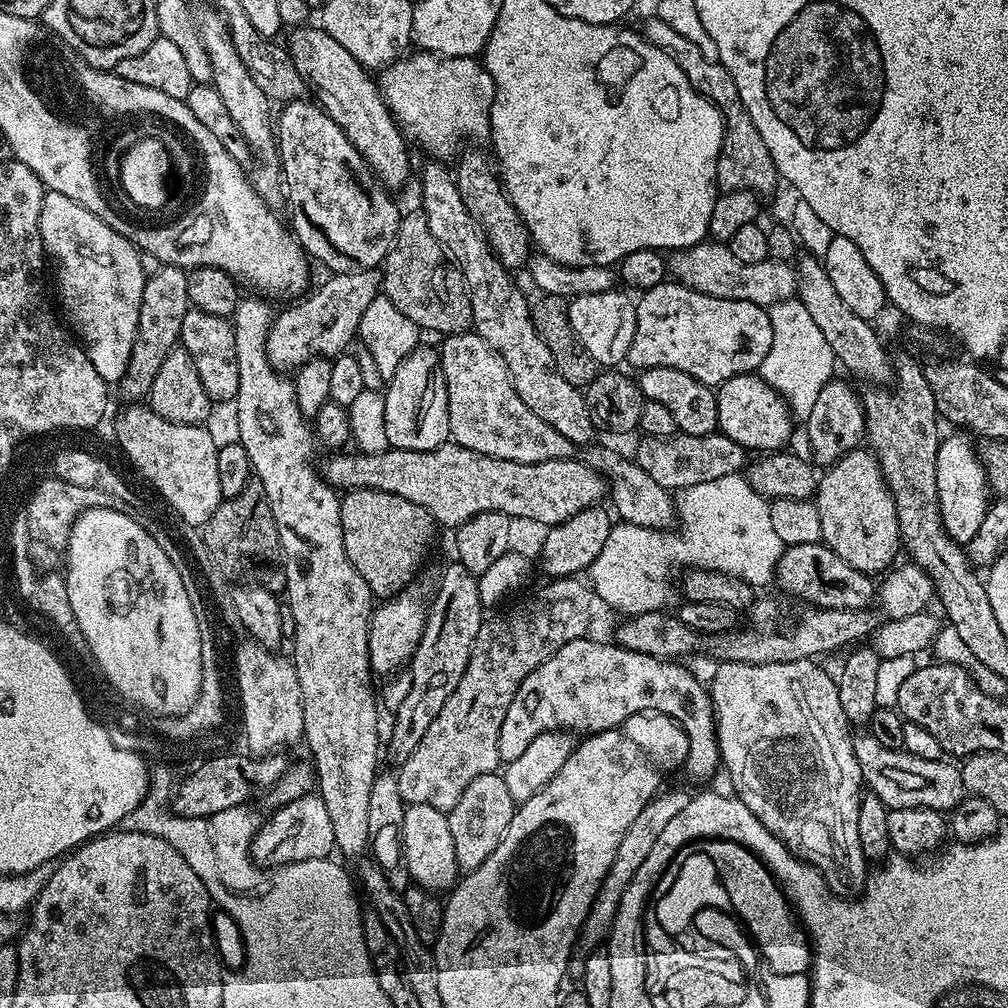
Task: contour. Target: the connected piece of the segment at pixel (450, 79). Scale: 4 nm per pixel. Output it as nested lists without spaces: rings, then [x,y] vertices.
[[[423,50],[413,51],[405,54],[393,64],[379,73],[378,87],[386,106],[391,110],[392,116],[400,126],[400,132],[405,141],[417,144],[429,152],[429,157],[444,158],[452,152],[452,147],[459,142],[463,136],[469,136],[469,141],[487,141],[490,136],[488,126],[488,114],[492,106],[494,89],[490,74],[485,72],[484,65],[479,59],[471,56],[454,58],[453,56],[436,56],[432,52]]]

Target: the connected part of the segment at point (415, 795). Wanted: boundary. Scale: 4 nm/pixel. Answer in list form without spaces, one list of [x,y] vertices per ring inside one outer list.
[[[552,578],[547,583],[548,585],[545,588],[538,589],[533,596],[526,597],[521,602],[520,609],[517,612],[508,612],[505,616],[494,617],[493,620],[492,617],[485,619],[484,625],[478,630],[478,638],[474,638],[474,650],[470,654],[466,674],[462,674],[462,682],[458,682],[458,686],[454,686],[454,694],[450,694],[450,698],[446,698],[446,706],[442,706],[438,718],[434,718],[434,722],[430,722],[430,726],[426,729],[426,735],[422,737],[422,742],[418,742],[418,746],[414,746],[411,754],[399,765],[396,772],[396,781],[398,782],[398,794],[402,794],[405,805],[434,806],[439,812],[447,814],[458,802],[458,798],[462,798],[466,786],[470,786],[470,782],[474,782],[474,778],[480,777],[481,774],[490,774],[497,771],[502,764],[500,751],[498,750],[498,734],[502,734],[502,721],[506,719],[506,710],[510,710],[510,702],[514,698],[514,694],[518,694],[518,686],[522,686],[522,682],[531,672],[536,672],[538,666],[542,666],[542,662],[546,662],[546,658],[550,658],[558,650],[562,650],[562,646],[566,646],[566,642],[579,640],[587,633],[584,631],[587,630],[588,623],[592,620],[592,604],[594,605],[594,593],[591,587],[580,578]]]

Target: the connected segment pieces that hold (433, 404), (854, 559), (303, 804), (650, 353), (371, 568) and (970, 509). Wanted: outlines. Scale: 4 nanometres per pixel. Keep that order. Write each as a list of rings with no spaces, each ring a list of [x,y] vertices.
[[[417,346],[409,356],[402,358],[402,366],[394,370],[391,380],[387,381],[382,395],[386,406],[386,438],[389,445],[402,450],[434,450],[449,439],[448,399],[446,398],[446,378],[442,374],[440,353],[435,347]]]
[[[861,446],[853,452],[848,452],[838,462],[827,465],[825,472],[828,473],[819,477],[814,497],[818,518],[822,522],[822,543],[842,558],[843,562],[849,563],[854,570],[862,571],[871,577],[875,577],[876,572],[887,573],[893,567],[892,559],[895,558],[896,551],[901,551],[902,541],[898,526],[898,510],[884,481],[880,463],[867,447]]]
[[[309,794],[294,798],[286,806],[275,809],[269,820],[261,823],[252,838],[250,855],[261,866],[275,866],[290,862],[306,862],[310,858],[319,860],[331,857],[336,847],[334,826],[330,823],[330,813],[326,811],[326,802],[318,794]]]
[[[665,282],[639,293],[636,300],[634,342],[630,342],[627,363],[633,364],[636,370],[682,370],[682,374],[690,374],[690,378],[698,378],[698,382],[719,386],[738,374],[755,373],[762,358],[770,354],[770,342],[774,342],[774,330],[765,305],[738,302],[730,298],[714,298],[679,282]]]
[[[354,490],[340,496],[342,518],[342,542],[346,546],[346,558],[358,574],[370,586],[373,597],[396,596],[413,583],[416,571],[424,564],[438,525],[431,514],[398,498],[398,494],[386,494],[382,490]]]
[[[968,434],[956,435],[960,436],[945,435],[940,441],[940,449],[936,455],[938,506],[948,537],[955,544],[967,546],[974,538],[974,534],[978,534],[978,526],[982,526],[982,518],[986,518],[990,489],[988,475],[984,473],[984,461],[980,459],[977,445],[972,445],[973,437]]]

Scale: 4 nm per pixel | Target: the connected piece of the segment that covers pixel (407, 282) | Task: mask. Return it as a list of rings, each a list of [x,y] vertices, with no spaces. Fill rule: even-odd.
[[[423,210],[401,215],[398,234],[382,265],[382,292],[425,333],[440,332],[441,337],[446,337],[472,328],[472,307],[464,276],[438,238],[430,234],[430,222],[426,222]]]

